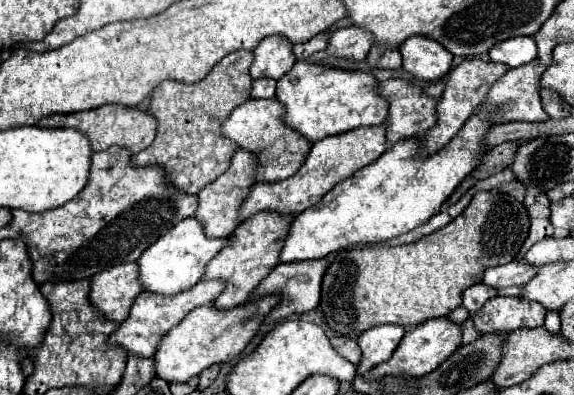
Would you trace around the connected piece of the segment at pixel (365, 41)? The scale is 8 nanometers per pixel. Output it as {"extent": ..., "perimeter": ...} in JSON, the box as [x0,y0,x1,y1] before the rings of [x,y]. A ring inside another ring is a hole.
{"extent":[327,28,373,60],"perimeter":[[[337,28],[329,40],[327,50],[333,52],[335,56],[343,56],[343,58],[353,58],[353,60],[363,60],[369,50],[373,36],[369,32],[365,32],[365,28]]]}

